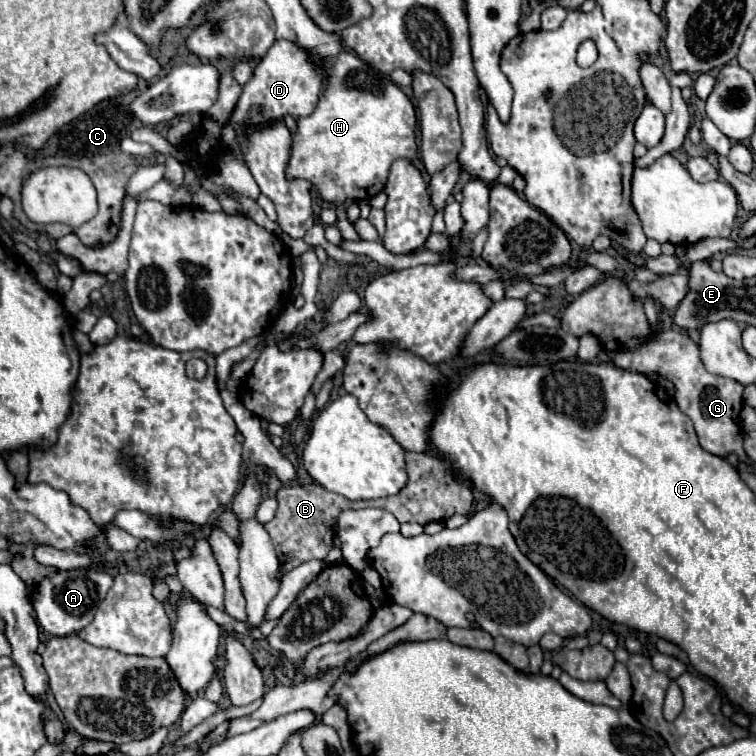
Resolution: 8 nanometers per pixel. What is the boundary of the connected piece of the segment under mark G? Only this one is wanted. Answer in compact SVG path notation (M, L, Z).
M666 329L658 337L650 339L638 351L632 351L632 353L618 351L614 355L614 365L620 369L642 373L642 375L646 371L656 371L660 377L672 381L678 391L676 405L682 409L682 413L686 413L692 419L702 449L720 457L728 453L736 453L740 461L748 459L742 449L744 435L742 435L742 429L738 427L738 413L742 409L744 387L738 385L738 381L734 379L708 373L698 357L698 345L688 337L688 333Z

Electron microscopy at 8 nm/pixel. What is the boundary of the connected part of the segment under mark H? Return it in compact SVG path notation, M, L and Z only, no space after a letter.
M342 53L332 67L316 111L308 117L298 119L298 133L292 135L292 141L294 149L288 165L290 179L300 177L312 181L320 195L334 205L342 205L346 197L352 197L356 201L370 199L384 189L390 165L396 159L416 159L416 109L406 93L396 83L392 83L388 75L378 73L354 53Z

